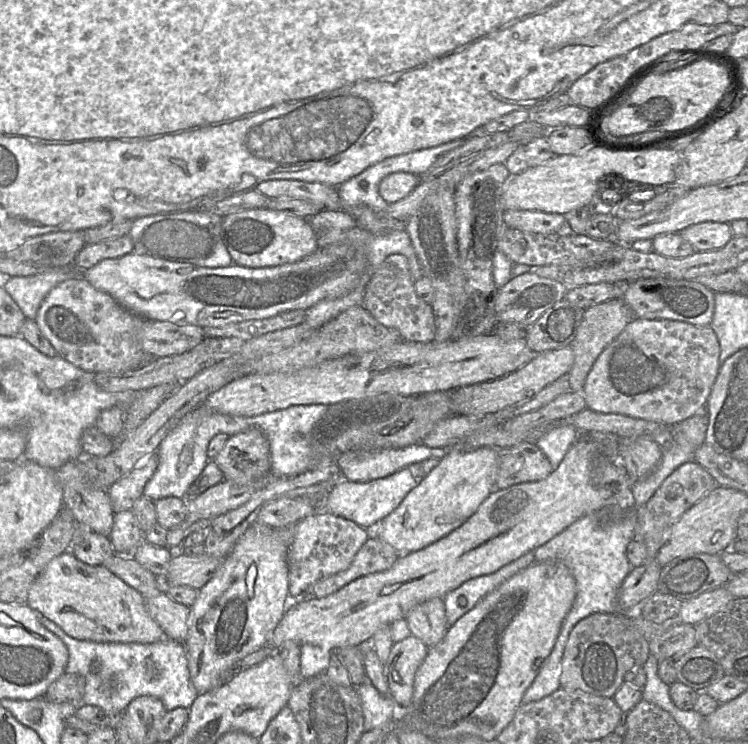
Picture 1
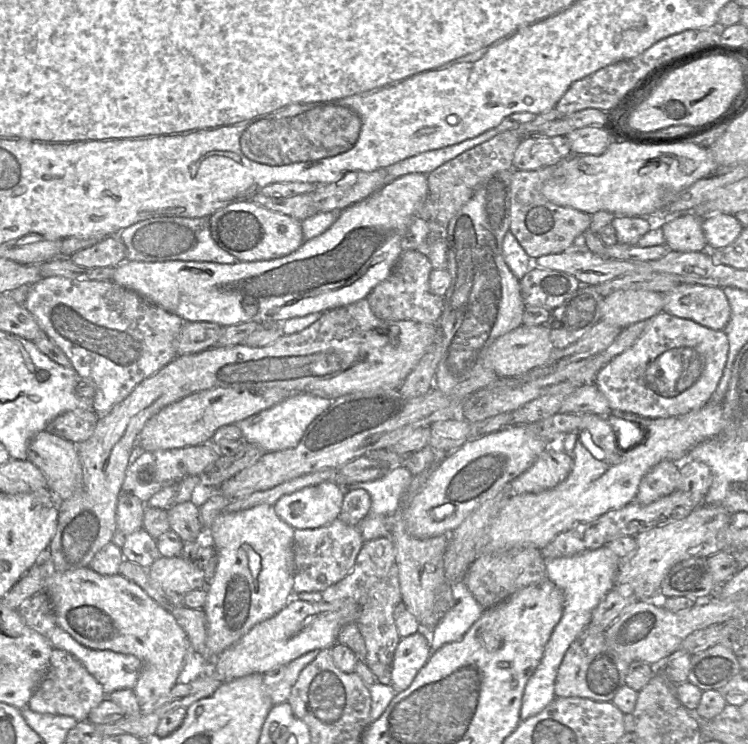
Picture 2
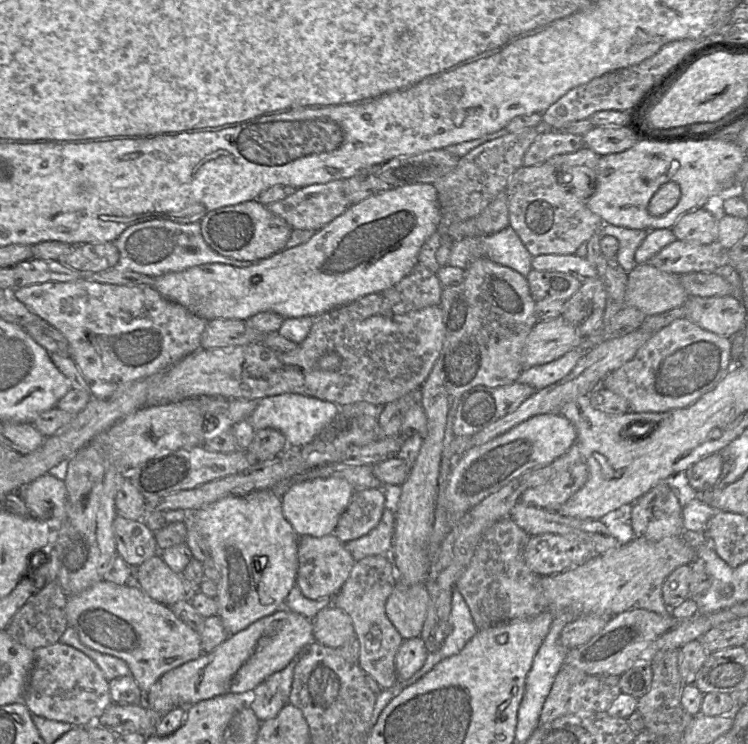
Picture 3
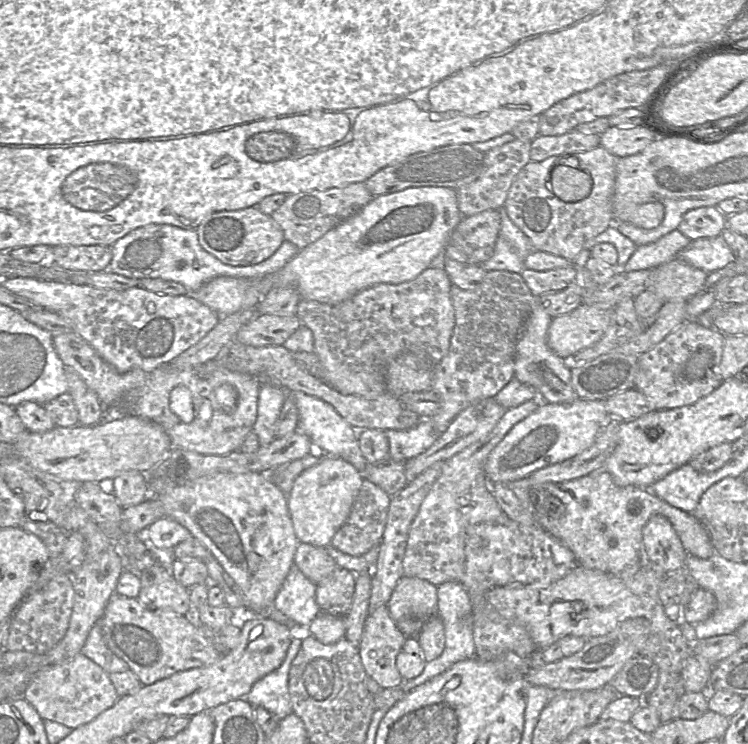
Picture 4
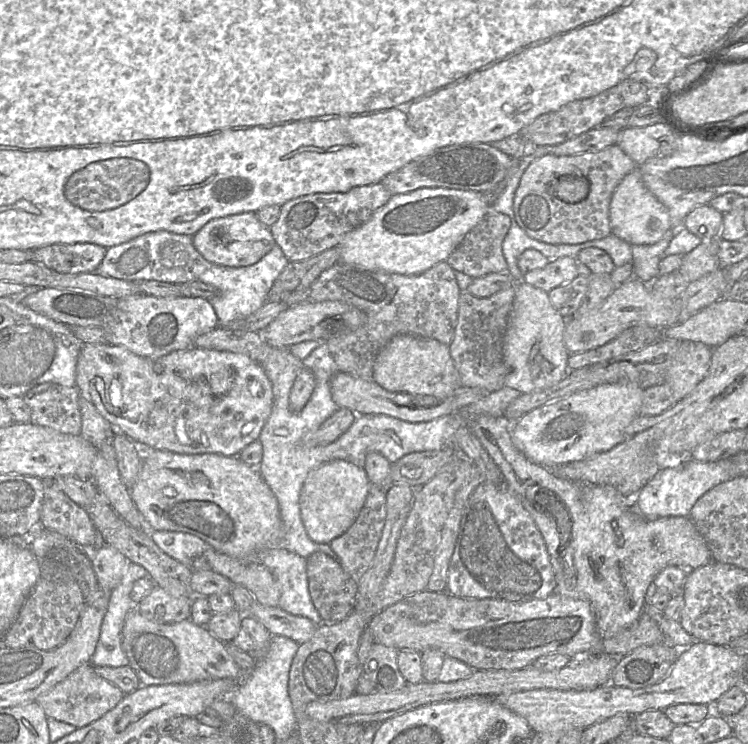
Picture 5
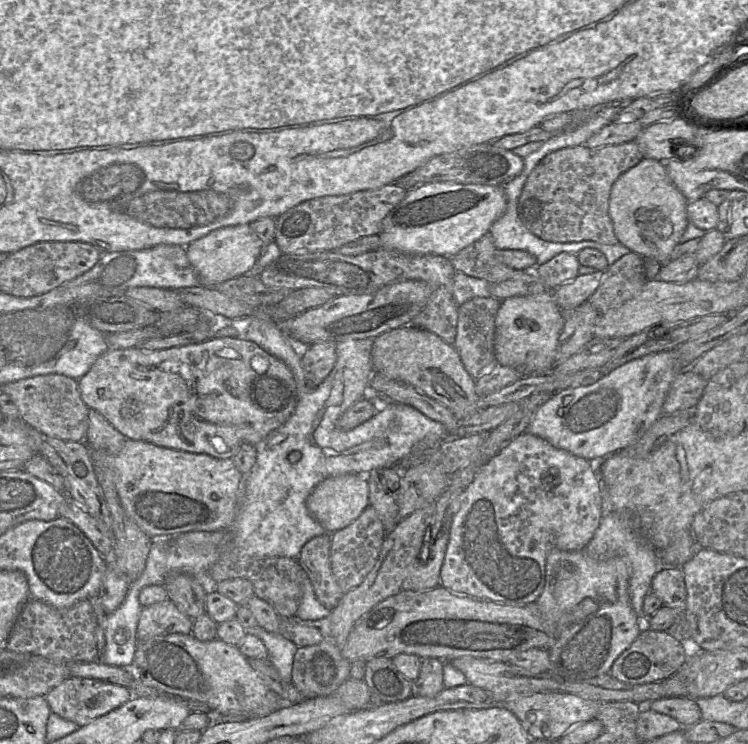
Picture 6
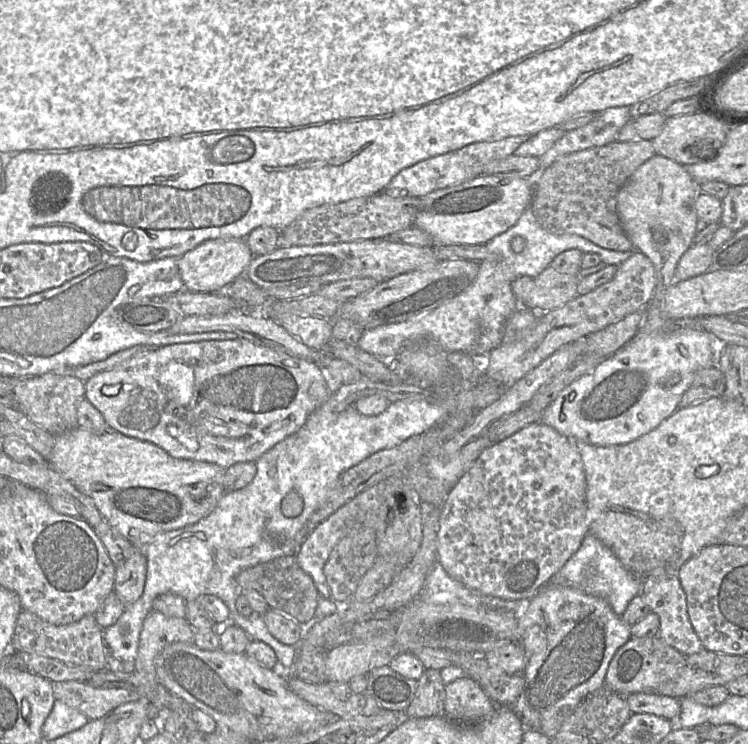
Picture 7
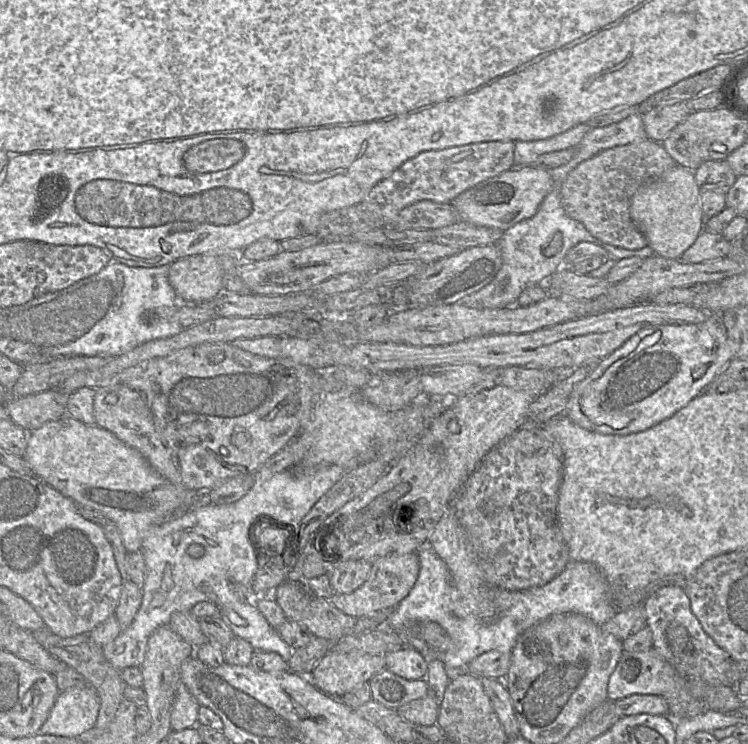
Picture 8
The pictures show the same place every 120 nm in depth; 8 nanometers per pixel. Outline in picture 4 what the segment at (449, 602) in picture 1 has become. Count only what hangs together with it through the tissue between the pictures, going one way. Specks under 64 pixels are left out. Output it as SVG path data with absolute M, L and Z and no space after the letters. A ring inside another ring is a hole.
M449 581L437 587L437 615L441 618L445 629L445 648L438 658L426 662L420 675L414 679L403 681L400 685L401 689L408 693L415 687L441 674L454 663L475 657L471 610L469 593L460 583Z

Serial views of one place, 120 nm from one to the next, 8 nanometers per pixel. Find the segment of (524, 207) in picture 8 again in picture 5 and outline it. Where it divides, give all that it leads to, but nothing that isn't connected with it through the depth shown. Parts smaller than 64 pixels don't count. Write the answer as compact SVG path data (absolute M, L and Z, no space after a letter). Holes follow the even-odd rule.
M421 187L411 192L393 194L370 219L344 236L339 244L340 262L367 270L417 275L446 261L465 235L489 212L491 203L487 193L446 187Z

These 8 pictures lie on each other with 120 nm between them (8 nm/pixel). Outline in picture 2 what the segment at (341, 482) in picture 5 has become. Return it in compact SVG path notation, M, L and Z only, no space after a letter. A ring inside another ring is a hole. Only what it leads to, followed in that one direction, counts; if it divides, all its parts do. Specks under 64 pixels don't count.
M324 481L281 496L273 507L277 516L294 529L318 528L338 518L345 488Z

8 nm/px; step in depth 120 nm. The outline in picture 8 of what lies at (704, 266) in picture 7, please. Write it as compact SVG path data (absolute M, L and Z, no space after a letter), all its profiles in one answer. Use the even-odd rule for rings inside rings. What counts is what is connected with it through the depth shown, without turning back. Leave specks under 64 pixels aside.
M703 230L680 259L686 263L700 263L726 257L730 249L731 242L726 240L722 234Z

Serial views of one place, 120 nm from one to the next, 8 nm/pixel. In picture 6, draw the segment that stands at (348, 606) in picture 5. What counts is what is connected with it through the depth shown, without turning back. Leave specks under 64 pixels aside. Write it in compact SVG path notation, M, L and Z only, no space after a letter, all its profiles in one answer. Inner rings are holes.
M325 532L306 542L298 562L306 572L318 601L332 611L344 593L331 570L331 534Z

